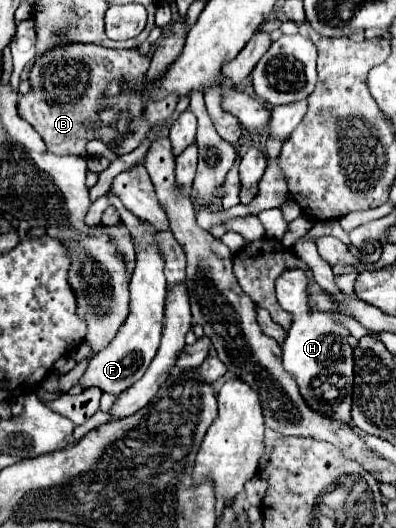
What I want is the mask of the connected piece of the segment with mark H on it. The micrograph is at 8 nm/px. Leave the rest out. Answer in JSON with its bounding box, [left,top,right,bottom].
[276,268,354,422]

